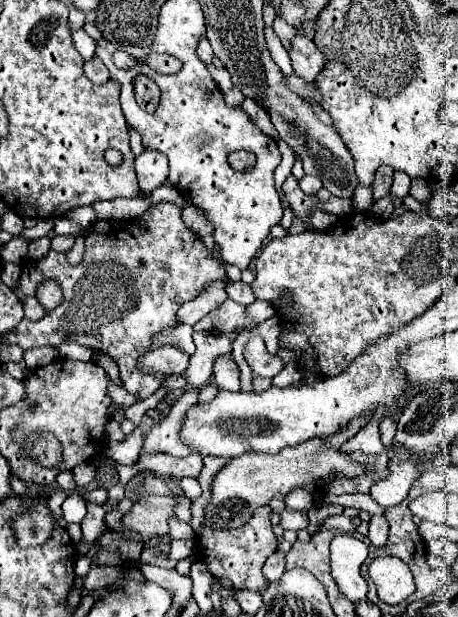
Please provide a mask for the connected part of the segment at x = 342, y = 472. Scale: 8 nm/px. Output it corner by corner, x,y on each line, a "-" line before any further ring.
309,438
309,442
301,442
297,446
287,446
285,450
281,450
277,454
243,454
239,458
231,458
229,464
217,472
217,476
211,484
213,498
211,498
211,504
207,506
205,524
215,526
215,528
239,528
241,524
245,524
251,518
251,514
259,506
269,504
271,498
285,496
295,488
305,488
307,484
323,480
323,478
359,478
367,472
369,472
367,464
355,462
349,454
329,448
327,438

